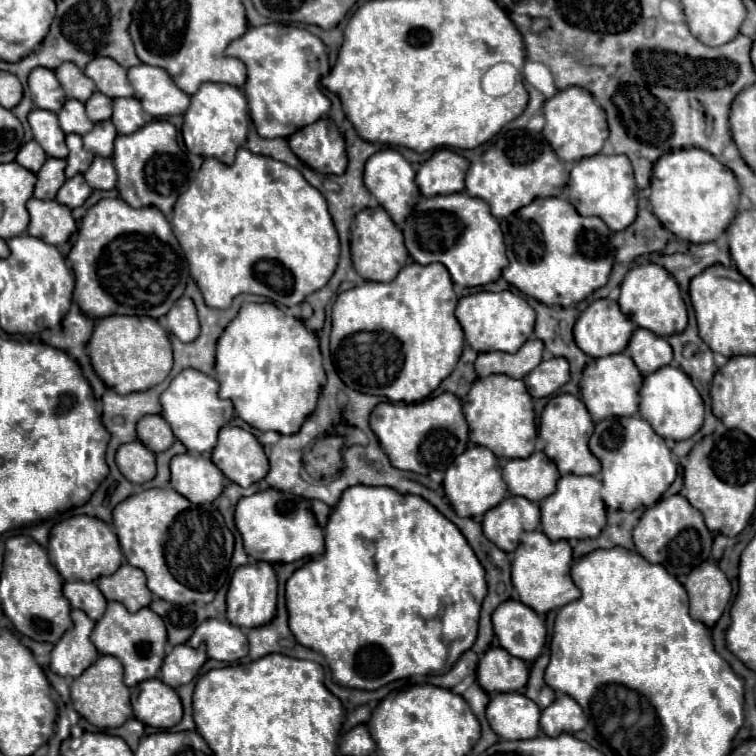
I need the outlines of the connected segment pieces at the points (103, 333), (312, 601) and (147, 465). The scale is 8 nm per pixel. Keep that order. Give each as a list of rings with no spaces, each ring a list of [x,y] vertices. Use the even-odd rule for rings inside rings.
[[[103,317],[87,345],[95,373],[117,393],[145,391],[161,383],[173,363],[171,341],[163,327],[151,317]]]
[[[371,485],[343,491],[325,525],[325,551],[299,567],[285,585],[295,639],[325,657],[337,685],[353,689],[379,689],[397,679],[447,673],[475,643],[485,595],[485,569],[447,517],[419,495]]]
[[[141,441],[121,445],[115,461],[123,477],[127,477],[131,483],[141,485],[155,477],[155,453],[151,453]]]

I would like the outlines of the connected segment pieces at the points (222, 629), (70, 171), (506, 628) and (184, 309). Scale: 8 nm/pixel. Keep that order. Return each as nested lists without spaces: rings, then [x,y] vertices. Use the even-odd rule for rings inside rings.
[[[205,619],[187,643],[193,649],[205,649],[207,657],[227,663],[233,663],[247,655],[245,633],[237,625],[221,619]]]
[[[75,133],[67,135],[67,147],[69,147],[69,155],[67,155],[65,175],[73,177],[77,173],[85,173],[89,169],[91,161],[93,161],[93,153],[83,147],[81,137],[75,135]]]
[[[517,599],[505,601],[495,609],[493,629],[499,645],[523,661],[535,661],[545,645],[543,619]]]
[[[183,295],[179,301],[175,301],[175,305],[165,315],[165,325],[169,333],[173,333],[175,337],[179,337],[185,343],[193,341],[199,335],[197,309],[191,297]]]

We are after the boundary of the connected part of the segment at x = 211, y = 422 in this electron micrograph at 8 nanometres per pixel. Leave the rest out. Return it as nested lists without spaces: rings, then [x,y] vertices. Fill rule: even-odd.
[[[183,369],[169,387],[161,393],[161,417],[171,425],[175,437],[187,447],[189,453],[207,453],[217,443],[217,433],[233,419],[233,403],[219,399],[217,395],[219,383],[197,371],[197,369]]]

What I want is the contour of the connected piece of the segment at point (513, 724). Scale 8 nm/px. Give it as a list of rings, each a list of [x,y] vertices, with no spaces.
[[[497,693],[487,705],[491,729],[501,739],[531,739],[539,733],[541,709],[521,693]]]

